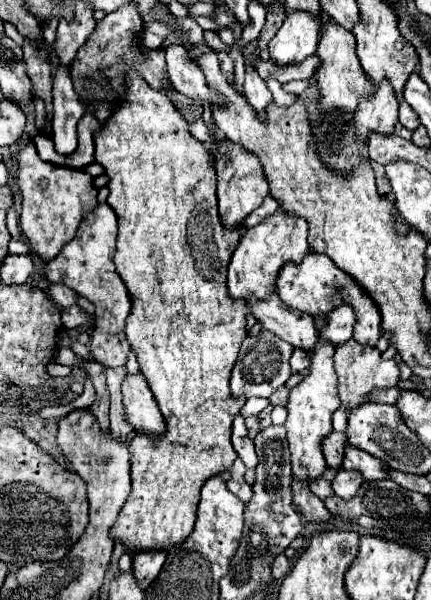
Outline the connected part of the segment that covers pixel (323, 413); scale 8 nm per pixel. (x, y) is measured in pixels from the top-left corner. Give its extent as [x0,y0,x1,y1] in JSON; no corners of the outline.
[285,339,339,483]

